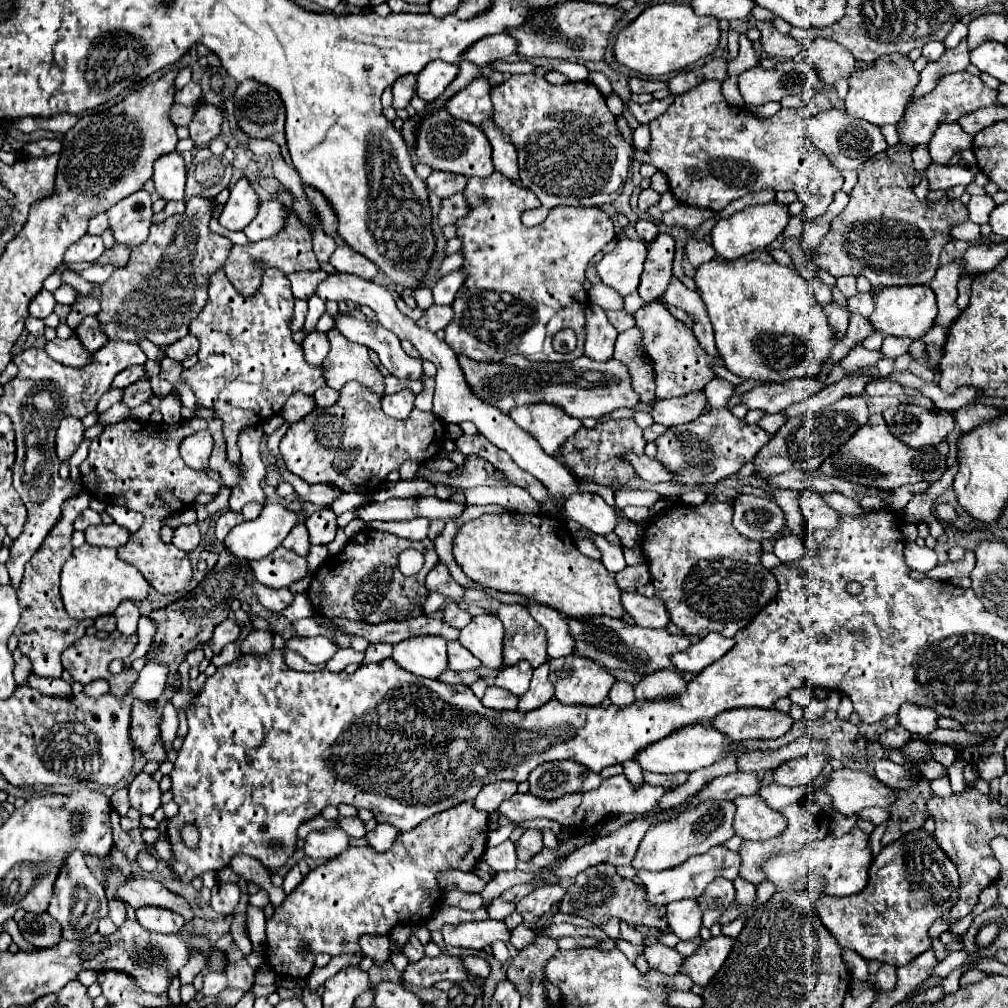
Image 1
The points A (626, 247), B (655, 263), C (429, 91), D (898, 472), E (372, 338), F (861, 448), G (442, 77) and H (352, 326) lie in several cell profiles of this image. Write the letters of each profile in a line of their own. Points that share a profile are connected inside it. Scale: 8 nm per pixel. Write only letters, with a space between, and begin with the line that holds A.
A
B
C G
D F
E H

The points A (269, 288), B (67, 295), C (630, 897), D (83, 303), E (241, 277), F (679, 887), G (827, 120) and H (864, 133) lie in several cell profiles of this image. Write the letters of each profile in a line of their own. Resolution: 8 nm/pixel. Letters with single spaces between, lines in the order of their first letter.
A
B
C
D
E
F
G H

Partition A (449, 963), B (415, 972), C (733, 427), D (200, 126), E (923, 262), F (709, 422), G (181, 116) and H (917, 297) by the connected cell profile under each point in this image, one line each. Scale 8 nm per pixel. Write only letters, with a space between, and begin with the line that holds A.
A B
C F
D
E
G
H

